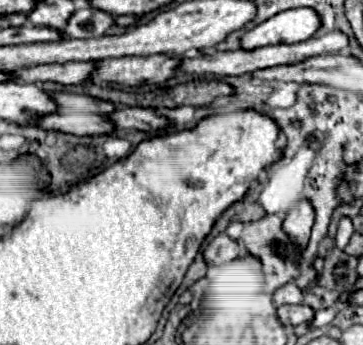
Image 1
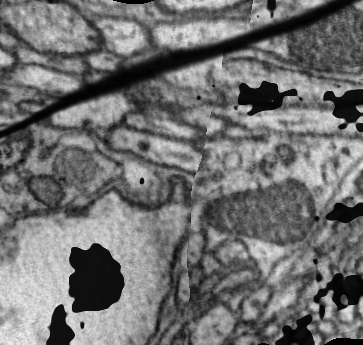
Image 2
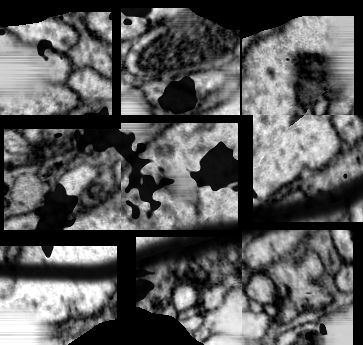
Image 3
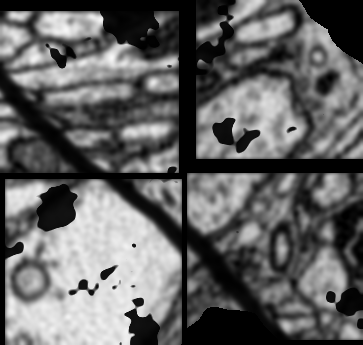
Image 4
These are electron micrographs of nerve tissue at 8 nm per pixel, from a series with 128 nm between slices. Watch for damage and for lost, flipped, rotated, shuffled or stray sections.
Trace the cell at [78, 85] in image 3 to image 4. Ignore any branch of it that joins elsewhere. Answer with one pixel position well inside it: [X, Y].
[164, 85]

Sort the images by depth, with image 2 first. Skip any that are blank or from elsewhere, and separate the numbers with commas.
2, 1, 4, 3

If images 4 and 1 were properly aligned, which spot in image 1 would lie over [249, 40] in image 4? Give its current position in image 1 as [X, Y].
[242, 52]

